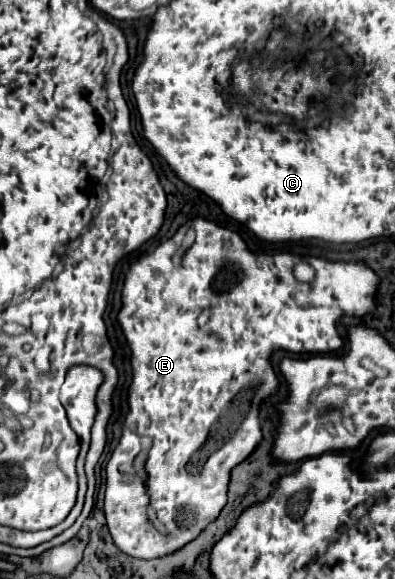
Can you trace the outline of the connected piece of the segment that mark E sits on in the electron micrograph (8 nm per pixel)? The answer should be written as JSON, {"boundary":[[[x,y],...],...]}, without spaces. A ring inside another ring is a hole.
{"boundary":[[[194,218],[182,224],[172,238],[162,242],[154,252],[140,256],[132,262],[124,286],[122,286],[122,308],[116,316],[124,338],[130,346],[130,364],[132,364],[132,384],[128,390],[128,414],[122,424],[122,438],[114,448],[108,464],[106,464],[106,498],[104,498],[104,514],[106,524],[112,534],[114,544],[128,556],[134,558],[160,558],[166,554],[176,552],[190,540],[194,540],[208,522],[212,522],[218,512],[227,503],[228,482],[230,472],[234,466],[244,462],[262,440],[262,402],[270,398],[278,388],[278,376],[272,366],[272,354],[276,350],[294,352],[294,354],[322,354],[322,352],[336,352],[344,346],[340,336],[340,320],[344,316],[362,318],[376,310],[376,290],[378,290],[378,274],[366,266],[366,262],[332,262],[320,256],[298,256],[290,252],[280,254],[254,254],[242,236],[234,230],[222,228],[206,218]],[[188,230],[194,232],[194,242],[190,248],[184,248],[184,238]],[[298,260],[306,260],[314,266],[316,278],[310,284],[302,284],[292,276],[292,268]]]}

